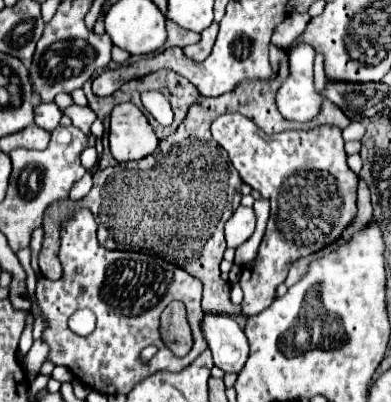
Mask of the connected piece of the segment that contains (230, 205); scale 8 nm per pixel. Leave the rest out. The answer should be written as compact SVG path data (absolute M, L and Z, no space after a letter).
M269 45L269 56L273 73L268 77L268 81L258 79L242 81L234 91L224 93L220 97L200 97L198 89L194 89L190 81L186 81L182 75L174 71L156 71L140 79L132 79L124 83L110 97L97 97L93 93L93 78L86 81L82 87L88 105L92 101L94 103L104 101L108 109L124 101L130 101L136 107L144 109L140 93L160 91L172 105L174 123L170 127L162 127L158 121L154 121L154 133L160 139L168 137L170 133L174 135L170 135L166 141L160 141L158 149L152 153L150 159L138 163L114 163L114 165L104 135L104 157L100 161L100 167L92 175L94 187L84 199L70 203L70 209L84 207L94 213L94 219L98 223L98 239L102 247L124 251L152 251L164 257L166 261L182 267L190 275L198 277L204 283L202 307L218 311L222 315L240 315L240 307L236 307L230 301L230 283L220 277L220 261L226 251L224 223L240 205L242 179L238 177L238 171L230 163L226 151L222 151L218 143L212 139L210 123L230 111L238 111L244 117L250 117L268 135L293 129L310 130L320 125L336 125L338 129L344 129L350 123L350 119L330 101L324 101L318 119L304 123L282 119L282 115L276 109L275 97L281 84L289 76L289 58L276 45Z

